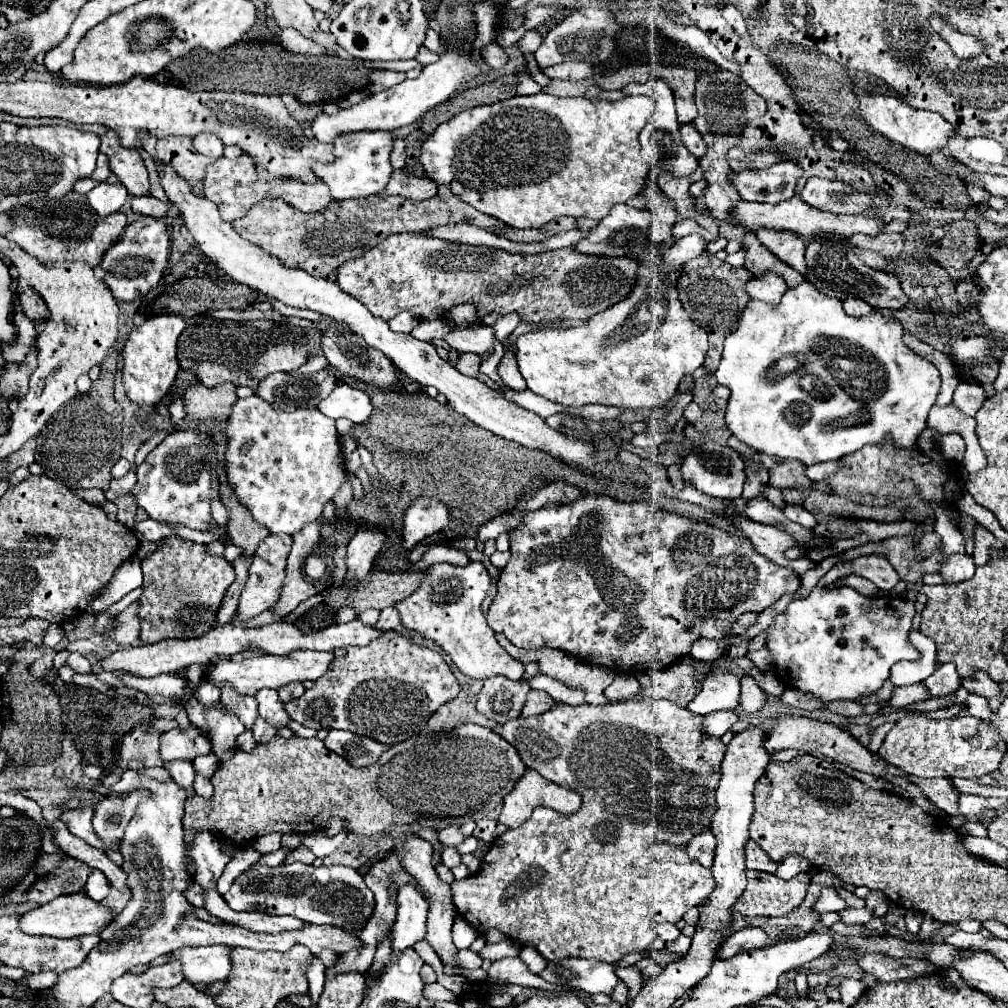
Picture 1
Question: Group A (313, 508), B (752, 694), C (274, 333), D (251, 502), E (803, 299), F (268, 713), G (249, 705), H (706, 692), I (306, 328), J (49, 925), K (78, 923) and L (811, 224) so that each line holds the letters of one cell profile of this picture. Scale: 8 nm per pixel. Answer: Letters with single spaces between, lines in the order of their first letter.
A D
B
C I
E
F
G
H
J K
L

